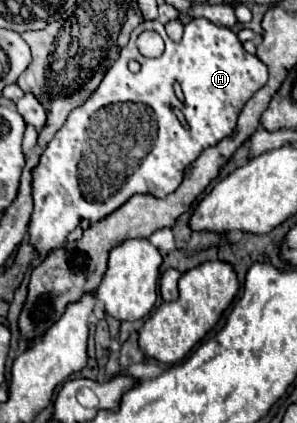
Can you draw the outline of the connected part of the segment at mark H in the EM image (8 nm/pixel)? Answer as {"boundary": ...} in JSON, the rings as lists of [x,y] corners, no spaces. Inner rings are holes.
{"boundary":[[[195,19],[185,25],[183,39],[179,43],[169,39],[165,27],[159,21],[147,21],[135,27],[129,43],[123,47],[119,59],[103,77],[99,89],[89,101],[85,101],[83,107],[69,113],[65,125],[55,133],[33,171],[35,209],[27,227],[27,241],[33,247],[33,253],[43,257],[53,249],[63,247],[67,235],[81,223],[81,219],[95,223],[119,209],[135,193],[151,193],[155,197],[167,197],[173,193],[181,185],[185,169],[197,161],[199,153],[211,145],[217,145],[223,137],[229,137],[235,131],[239,111],[243,109],[245,101],[249,101],[249,97],[265,85],[265,81],[267,67],[255,55],[249,55],[243,49],[239,37],[227,27],[213,25],[207,19]],[[145,29],[157,31],[165,41],[165,51],[157,59],[141,57],[137,51],[137,35]],[[129,61],[137,61],[141,71],[131,73],[127,69]],[[175,81],[181,85],[185,101],[175,97]],[[171,107],[177,107],[183,113],[187,127],[179,123]]]}

